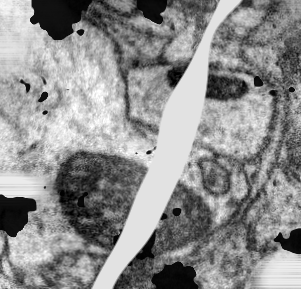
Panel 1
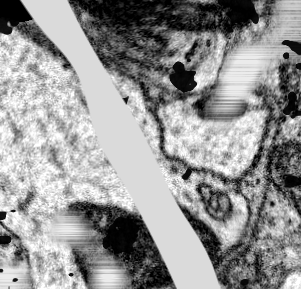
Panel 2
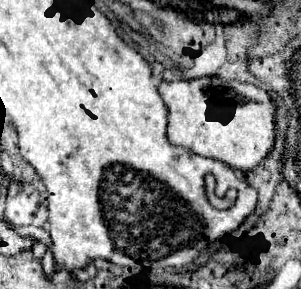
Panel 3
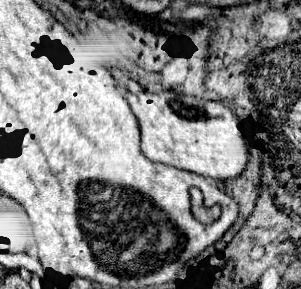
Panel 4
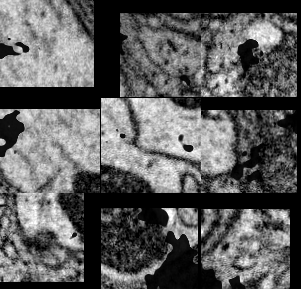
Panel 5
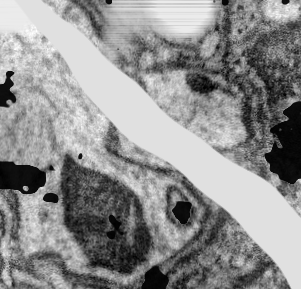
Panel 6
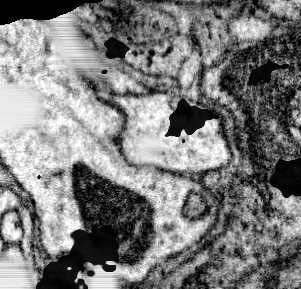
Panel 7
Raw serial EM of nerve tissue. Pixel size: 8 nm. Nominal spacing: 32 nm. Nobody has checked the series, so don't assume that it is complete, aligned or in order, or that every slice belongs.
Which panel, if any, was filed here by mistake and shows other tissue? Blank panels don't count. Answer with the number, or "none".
none

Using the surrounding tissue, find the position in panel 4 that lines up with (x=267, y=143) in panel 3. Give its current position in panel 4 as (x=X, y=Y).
(x=247, y=156)

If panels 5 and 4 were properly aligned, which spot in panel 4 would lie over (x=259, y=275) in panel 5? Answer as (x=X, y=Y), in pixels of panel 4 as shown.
(x=265, y=266)

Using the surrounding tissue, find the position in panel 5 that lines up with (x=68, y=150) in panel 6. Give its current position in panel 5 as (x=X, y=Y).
(x=77, y=156)

